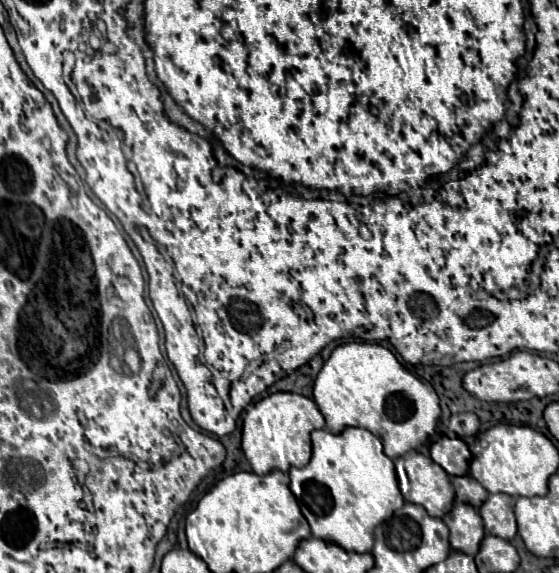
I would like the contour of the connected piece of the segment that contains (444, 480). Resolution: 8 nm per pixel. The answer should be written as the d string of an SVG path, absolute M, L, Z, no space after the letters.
M408 452L402 456L403 462L395 461L395 470L398 478L399 488L407 502L420 504L426 508L430 516L442 518L452 510L454 504L454 486L450 482L450 476L442 466L438 466L432 458L424 456L420 452Z

